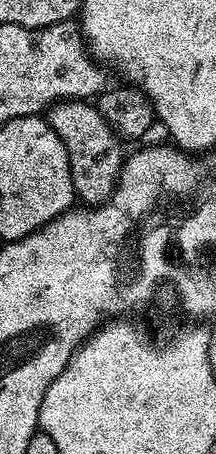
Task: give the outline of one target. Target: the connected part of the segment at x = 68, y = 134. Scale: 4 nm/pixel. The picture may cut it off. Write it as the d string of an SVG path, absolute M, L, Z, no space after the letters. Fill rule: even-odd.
M89 100L61 101L50 106L48 120L52 131L56 131L60 143L64 143L68 151L75 198L86 207L97 207L109 200L114 194L114 188L118 186L118 177L122 174L123 142L106 122L97 104Z

